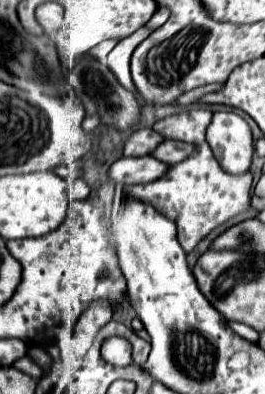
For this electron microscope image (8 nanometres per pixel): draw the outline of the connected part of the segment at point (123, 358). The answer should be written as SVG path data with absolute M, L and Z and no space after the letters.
M110 336L102 344L102 358L114 366L128 366L132 364L130 344L120 336Z

